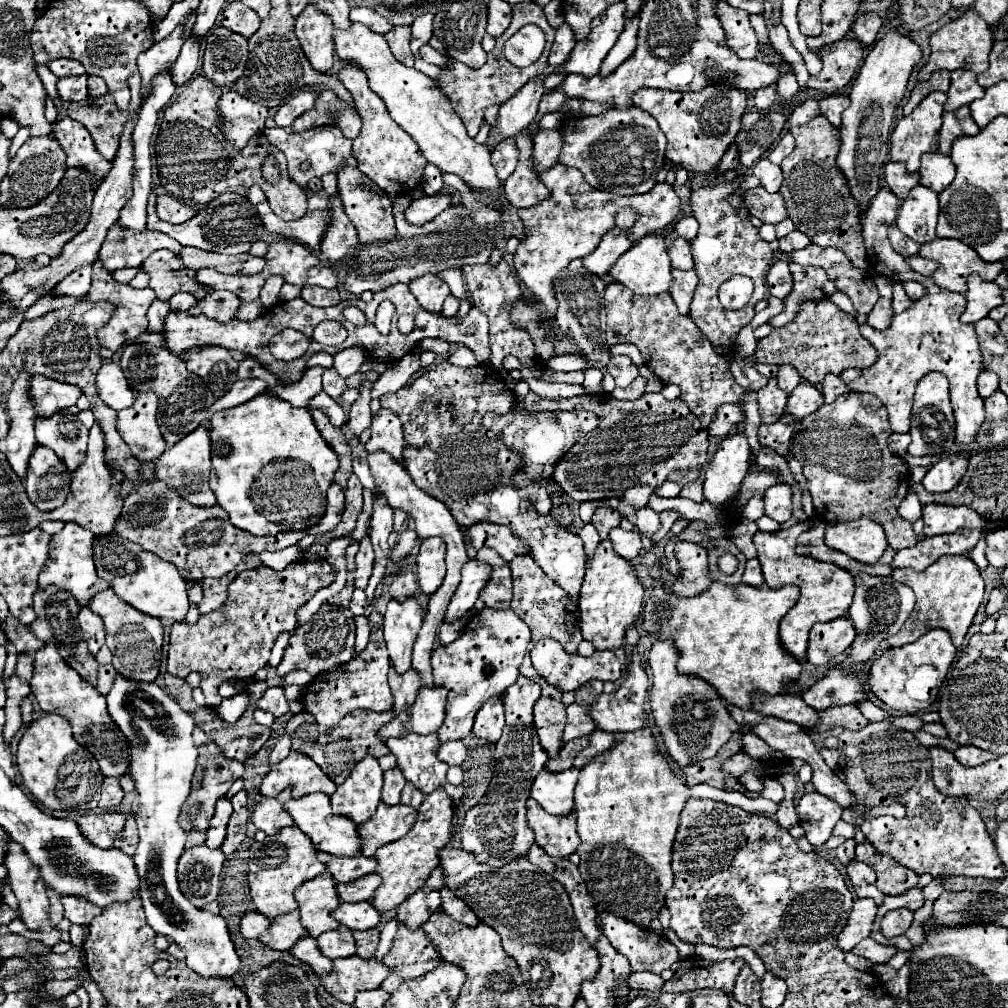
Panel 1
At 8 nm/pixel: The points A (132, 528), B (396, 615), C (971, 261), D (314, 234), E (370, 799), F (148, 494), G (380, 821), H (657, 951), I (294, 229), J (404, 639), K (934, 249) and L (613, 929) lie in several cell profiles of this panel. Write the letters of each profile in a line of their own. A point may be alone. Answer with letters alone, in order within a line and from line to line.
A F
B J
C K
D I
E
G
H L

